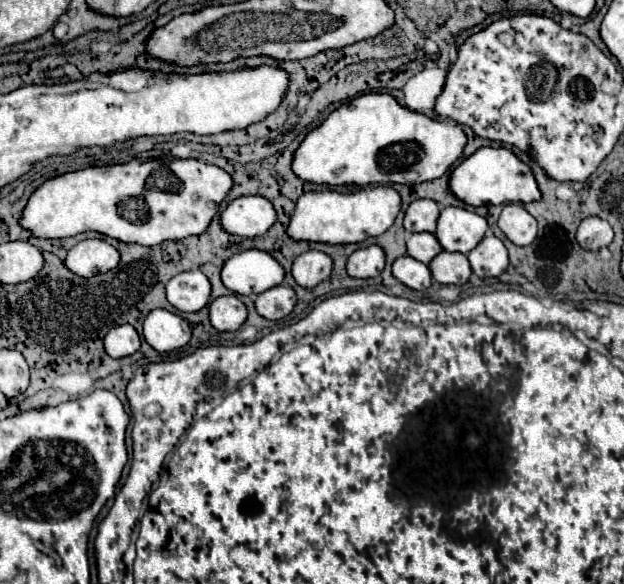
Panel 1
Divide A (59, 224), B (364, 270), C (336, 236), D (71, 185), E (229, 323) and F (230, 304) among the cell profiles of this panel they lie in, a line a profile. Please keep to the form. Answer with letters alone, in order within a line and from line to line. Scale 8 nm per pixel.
A D
B
C
E F

